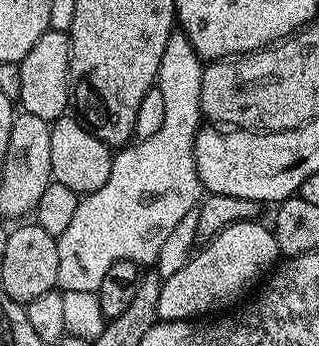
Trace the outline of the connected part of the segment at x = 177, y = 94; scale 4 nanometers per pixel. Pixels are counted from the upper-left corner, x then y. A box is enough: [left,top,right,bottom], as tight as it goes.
[58,32,204,292]

